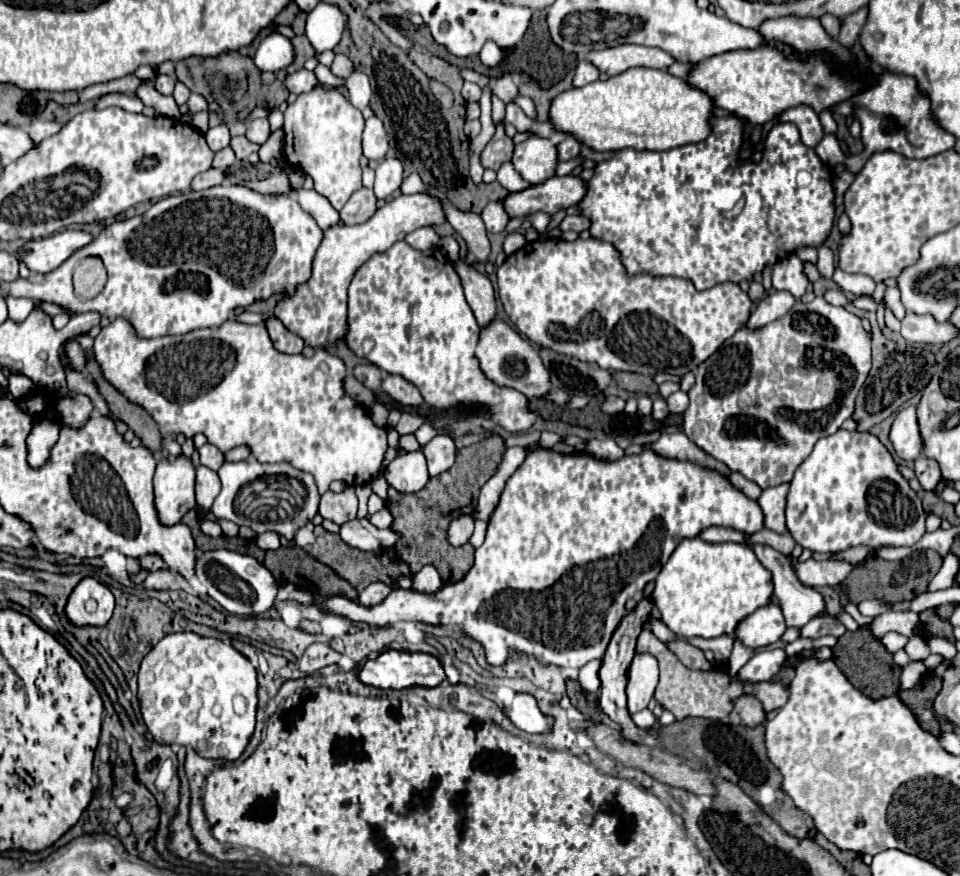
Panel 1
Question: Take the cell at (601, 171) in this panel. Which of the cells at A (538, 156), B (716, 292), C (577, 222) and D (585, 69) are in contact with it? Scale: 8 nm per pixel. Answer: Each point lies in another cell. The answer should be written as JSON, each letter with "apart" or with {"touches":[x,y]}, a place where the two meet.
{"A":"apart","B":{"touches":[656,274]},"C":{"touches":[588,218]},"D":"apart"}

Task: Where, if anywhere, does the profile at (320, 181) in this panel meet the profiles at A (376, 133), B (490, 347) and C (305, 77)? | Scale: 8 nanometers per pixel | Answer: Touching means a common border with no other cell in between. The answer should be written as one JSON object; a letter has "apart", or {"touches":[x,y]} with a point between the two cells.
{"A":{"touches":[361,137]},"B":"apart","C":{"touches":[310,90]}}

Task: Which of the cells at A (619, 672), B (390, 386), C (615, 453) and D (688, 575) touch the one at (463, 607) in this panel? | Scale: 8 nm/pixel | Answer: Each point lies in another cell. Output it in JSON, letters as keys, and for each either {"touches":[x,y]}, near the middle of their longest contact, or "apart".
{"A":{"touches":[612,634]},"B":"apart","C":{"touches":[603,459]},"D":{"touches":[672,553]}}

